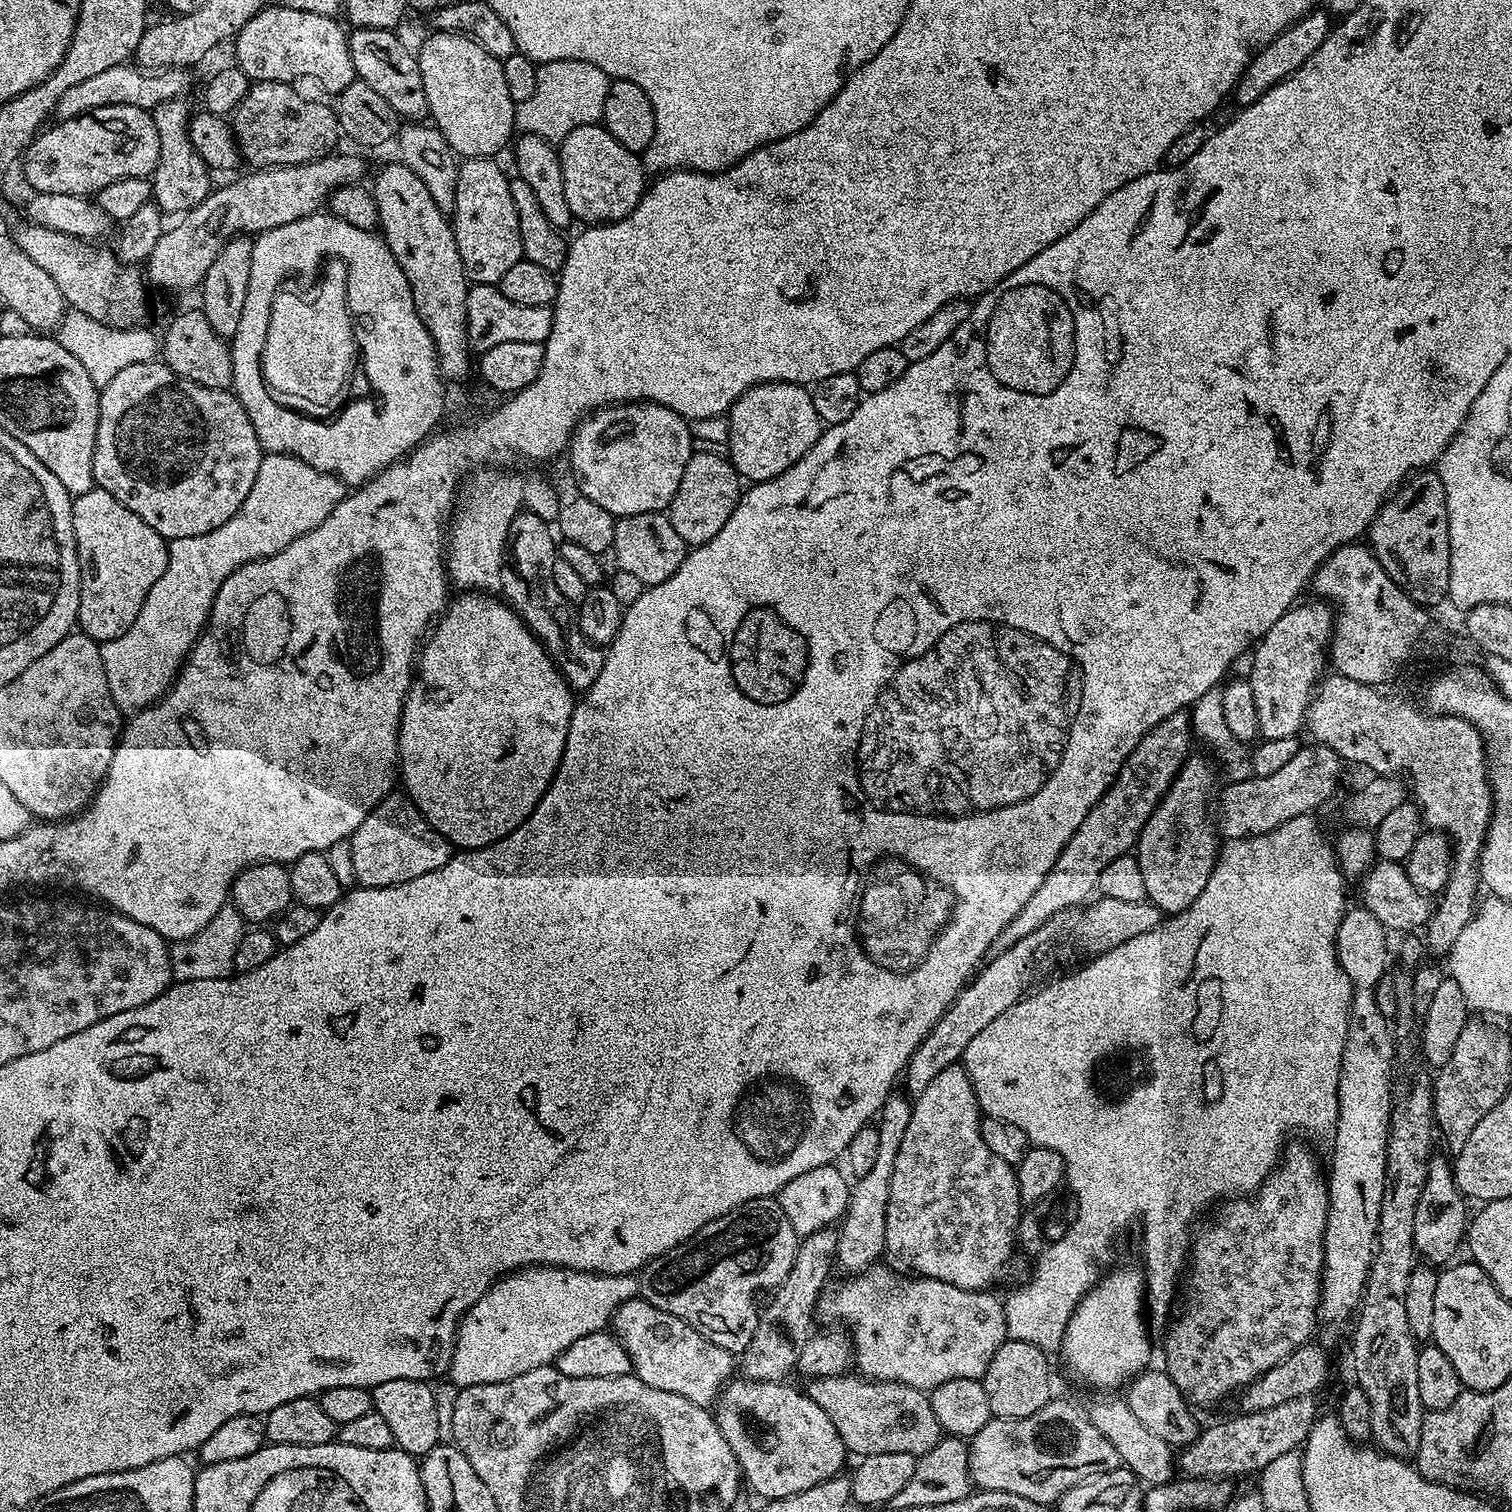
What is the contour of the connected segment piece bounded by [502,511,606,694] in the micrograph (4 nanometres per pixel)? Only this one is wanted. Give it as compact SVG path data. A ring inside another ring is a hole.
M521 512L508 531L508 546L504 550L502 596L522 618L522 622L544 644L556 669L564 675L568 687L577 693L587 692L604 669L603 647L592 644L582 634L576 617L577 609L554 586L554 562L558 559L558 540L549 521L533 512Z

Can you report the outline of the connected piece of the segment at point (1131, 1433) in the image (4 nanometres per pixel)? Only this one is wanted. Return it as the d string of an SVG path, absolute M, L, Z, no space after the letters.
M1110 1394L1093 1396L1096 1397L1086 1404L1090 1422L1094 1422L1095 1428L1101 1434L1106 1434L1110 1446L1118 1450L1121 1465L1130 1469L1144 1486L1164 1484L1167 1480L1173 1479L1178 1468L1177 1461L1174 1459L1174 1449L1166 1442L1162 1442L1162 1438L1155 1436L1151 1430L1142 1427L1142 1422L1138 1422L1137 1416L1130 1411L1127 1399L1114 1400L1110 1397L1113 1395Z

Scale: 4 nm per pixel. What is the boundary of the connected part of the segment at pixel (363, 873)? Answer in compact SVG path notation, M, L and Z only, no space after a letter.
M389 794L354 830L351 836L352 853L354 854L354 874L356 884L361 888L397 888L402 882L410 882L414 878L422 878L422 874L430 874L430 870L438 870L450 862L454 855L454 846L418 810L418 806L406 794Z

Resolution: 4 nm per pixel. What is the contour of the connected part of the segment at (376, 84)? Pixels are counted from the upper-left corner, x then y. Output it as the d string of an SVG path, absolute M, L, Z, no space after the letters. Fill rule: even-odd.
M357 28L349 33L351 61L354 63L356 79L366 82L395 110L396 115L408 122L420 122L428 116L426 90L422 86L422 70L415 54L391 29Z

